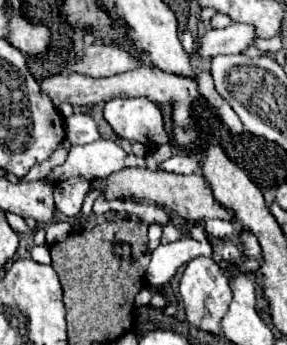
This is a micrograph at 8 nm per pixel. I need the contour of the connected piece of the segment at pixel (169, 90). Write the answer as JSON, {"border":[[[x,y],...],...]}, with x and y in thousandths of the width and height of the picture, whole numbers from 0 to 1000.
{"border":[[[495,186],[488,197],[460,209],[383,220],[383,226],[341,226],[341,232],[314,220],[272,220],[272,214],[251,214],[251,220],[202,214],[202,220],[174,220],[146,232],[139,255],[146,255],[146,272],[160,272],[188,307],[209,307],[216,296],[237,296],[251,307],[328,307],[397,284],[481,284],[481,278],[502,278],[544,301],[592,296],[606,307],[606,325],[599,325],[606,412],[641,429],[669,429],[676,417],[690,417],[690,371],[676,371],[676,330],[669,330],[669,301],[683,290],[704,296],[704,278],[690,278],[690,238],[662,226],[634,226],[634,220],[592,220],[585,209],[564,209],[537,197],[530,186]]]}

